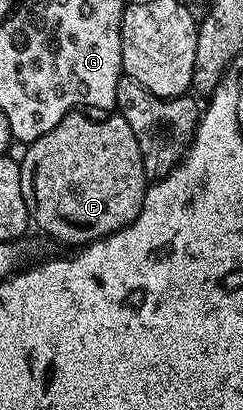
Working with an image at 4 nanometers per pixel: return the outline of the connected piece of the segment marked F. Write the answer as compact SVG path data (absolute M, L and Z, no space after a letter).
M80 110L69 112L54 130L27 145L25 152L28 153L22 159L22 179L30 189L30 212L35 227L37 224L46 235L56 240L76 244L72 246L87 246L93 240L100 240L134 223L144 208L146 191L142 154L138 150L138 138L134 130L130 130L130 122L126 122L123 114L108 114L105 120L91 120L82 113Z

